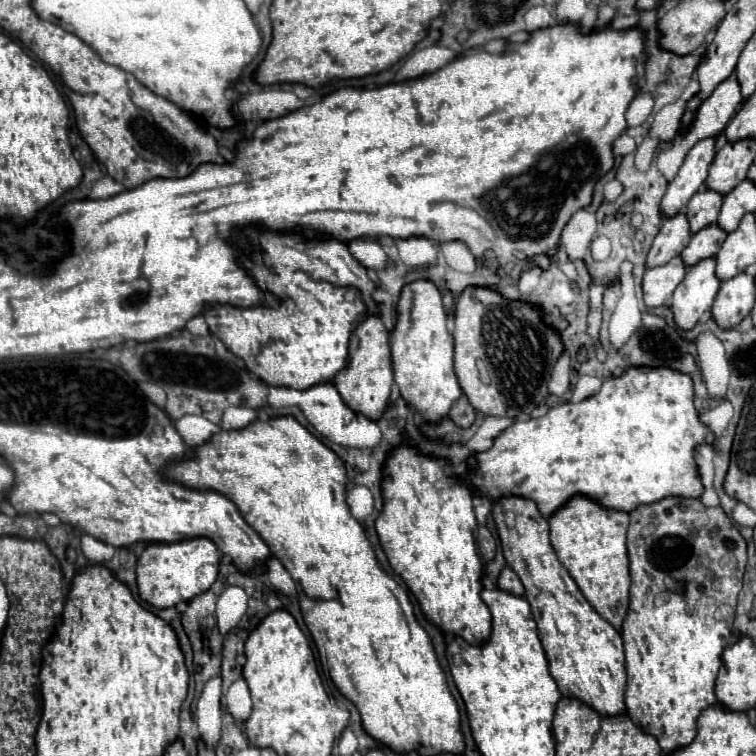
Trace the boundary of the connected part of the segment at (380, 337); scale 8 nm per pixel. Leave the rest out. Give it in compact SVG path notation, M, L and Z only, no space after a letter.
M367 317L351 335L349 341L349 365L339 371L333 379L343 403L371 421L381 419L383 411L387 409L387 401L391 395L393 385L393 367L391 367L391 353L389 353L389 333L379 317Z

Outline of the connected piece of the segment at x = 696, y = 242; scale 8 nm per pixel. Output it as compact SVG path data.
M709 225L705 229L701 229L699 233L695 233L689 241L689 245L683 249L681 259L685 267L693 267L695 263L715 257L717 251L721 249L721 243L725 241L727 233L723 229L719 229L717 225Z

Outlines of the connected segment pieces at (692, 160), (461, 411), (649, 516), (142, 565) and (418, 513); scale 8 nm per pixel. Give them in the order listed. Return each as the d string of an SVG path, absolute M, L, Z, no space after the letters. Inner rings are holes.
M703 139L687 153L677 177L669 183L663 195L659 207L663 217L675 217L685 209L687 201L705 183L713 157L715 157L715 139Z
M461 397L449 411L449 419L457 425L457 427L471 427L473 421L475 421L475 409L469 405L467 397Z
M665 497L657 503L641 505L635 511L631 511L629 515L631 515L631 525L629 525L629 531L627 531L627 549L629 549L629 561L631 561L631 601L629 601L629 611L627 611L627 617L623 621L623 631L621 631L621 637L623 637L623 643L625 643L625 669L627 669L625 705L627 705L629 719L637 727L641 727L641 731L653 735L657 739L659 747L661 747L661 753L669 755L675 749L687 747L695 739L695 735L697 735L697 717L701 715L703 709L717 703L713 689L715 689L717 673L723 665L721 655L733 643L733 617L735 617L737 595L741 591L741 579L743 579L743 571L745 571L745 563L747 563L747 545L745 545L745 539L741 537L741 533L737 531L737 527L733 527L731 519L725 515L725 511L721 507L705 507L699 499L693 499L693 497L691 499L687 499L687 497ZM723 603L729 603L729 625L727 625L727 621L721 621L721 619L715 617L717 609Z
M207 537L185 539L185 541L177 541L177 543L149 543L145 547L145 551L141 553L139 561L137 561L137 589L139 589L139 597L145 603L153 605L155 609L173 607L179 601L191 601L191 597L197 597L199 593L205 593L215 583L217 571L219 571L219 559L221 559L219 549Z
M401 445L389 453L383 471L383 513L379 515L375 527L379 533L381 547L393 567L393 571L403 579L407 589L417 597L425 617L441 631L463 637L469 645L483 645L491 635L491 613L481 599L481 577L483 561L477 555L477 521L473 511L471 491L459 483L457 477L445 475L443 459L421 457L417 449Z

